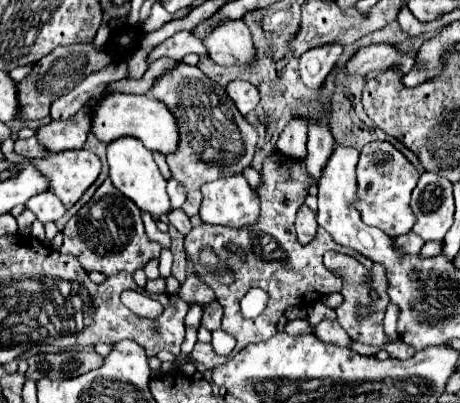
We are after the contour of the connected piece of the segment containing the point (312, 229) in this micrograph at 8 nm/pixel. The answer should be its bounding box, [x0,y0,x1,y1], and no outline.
[295,204,319,244]

